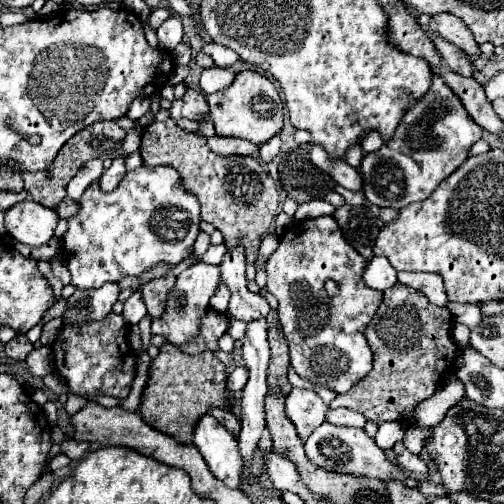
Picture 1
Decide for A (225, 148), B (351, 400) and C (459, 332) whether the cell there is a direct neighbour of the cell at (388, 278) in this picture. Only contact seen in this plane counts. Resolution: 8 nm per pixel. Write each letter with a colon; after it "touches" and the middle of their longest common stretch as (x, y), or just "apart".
A: apart
B: touches (390, 287)
C: apart

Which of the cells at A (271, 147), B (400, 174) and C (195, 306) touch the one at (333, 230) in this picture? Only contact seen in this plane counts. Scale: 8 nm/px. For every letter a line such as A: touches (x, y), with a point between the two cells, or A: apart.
A: apart
B: apart
C: apart

